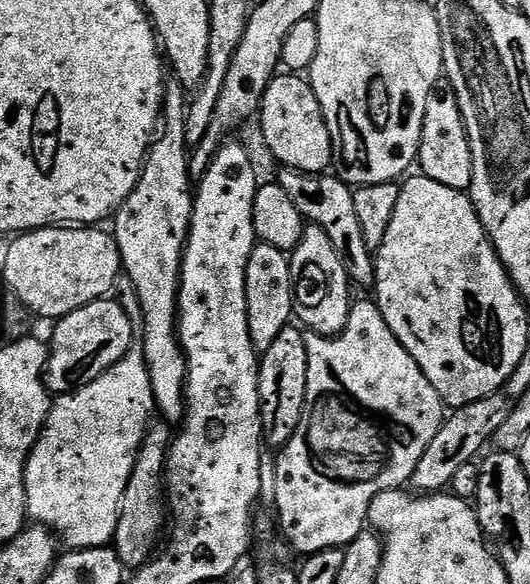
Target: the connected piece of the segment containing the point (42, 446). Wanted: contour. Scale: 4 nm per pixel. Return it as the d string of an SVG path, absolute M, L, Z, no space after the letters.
M133 348L126 352L126 356L118 364L114 364L98 380L86 384L80 390L75 390L72 394L59 395L52 403L52 410L48 413L48 419L44 425L44 430L32 446L32 451L28 453L28 463L24 469L24 483L26 484L26 500L28 501L28 517L33 523L39 524L52 531L53 535L59 536L69 551L89 550L99 546L109 545L116 537L118 528L118 516L120 515L120 501L126 492L126 484L130 480L130 472L134 472L136 454L140 451L140 445L144 439L144 434L148 431L150 423L154 418L154 407L156 401L152 395L152 385L148 375L148 365L144 359L143 349Z

